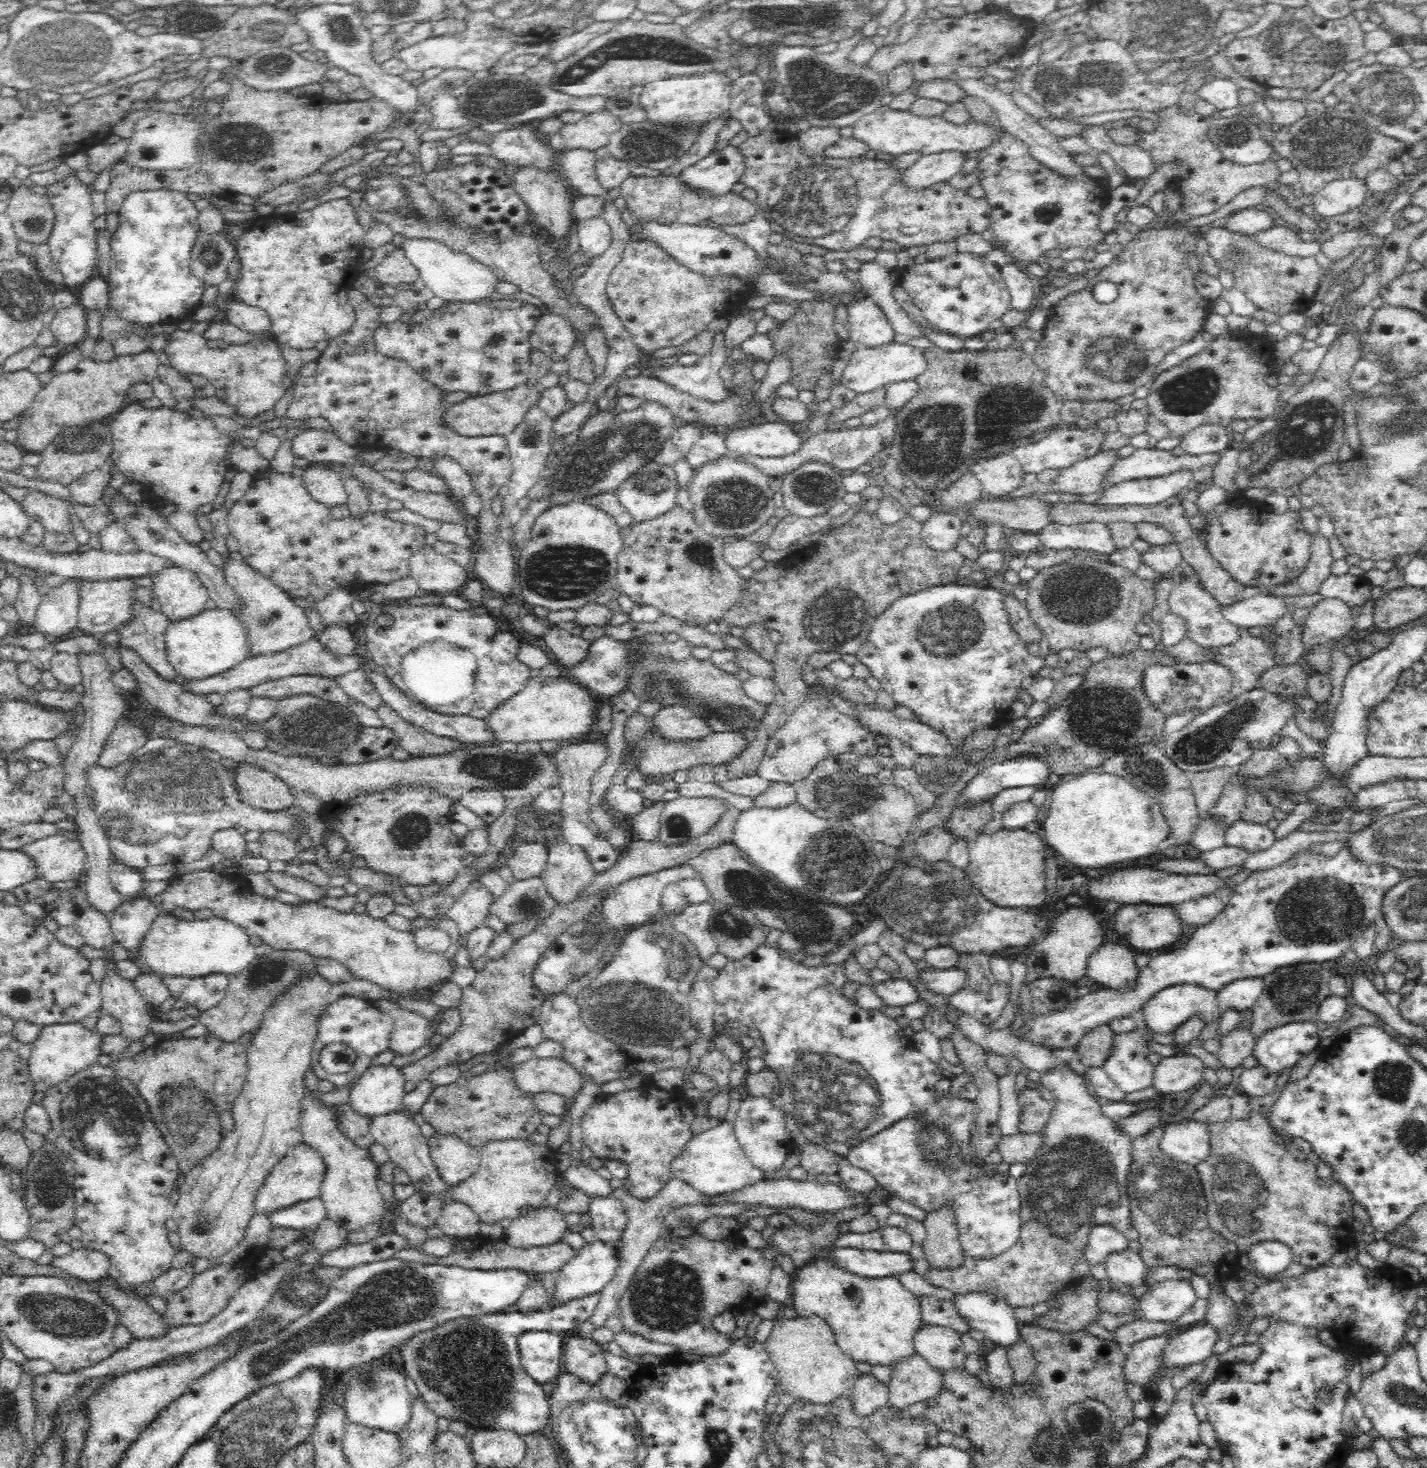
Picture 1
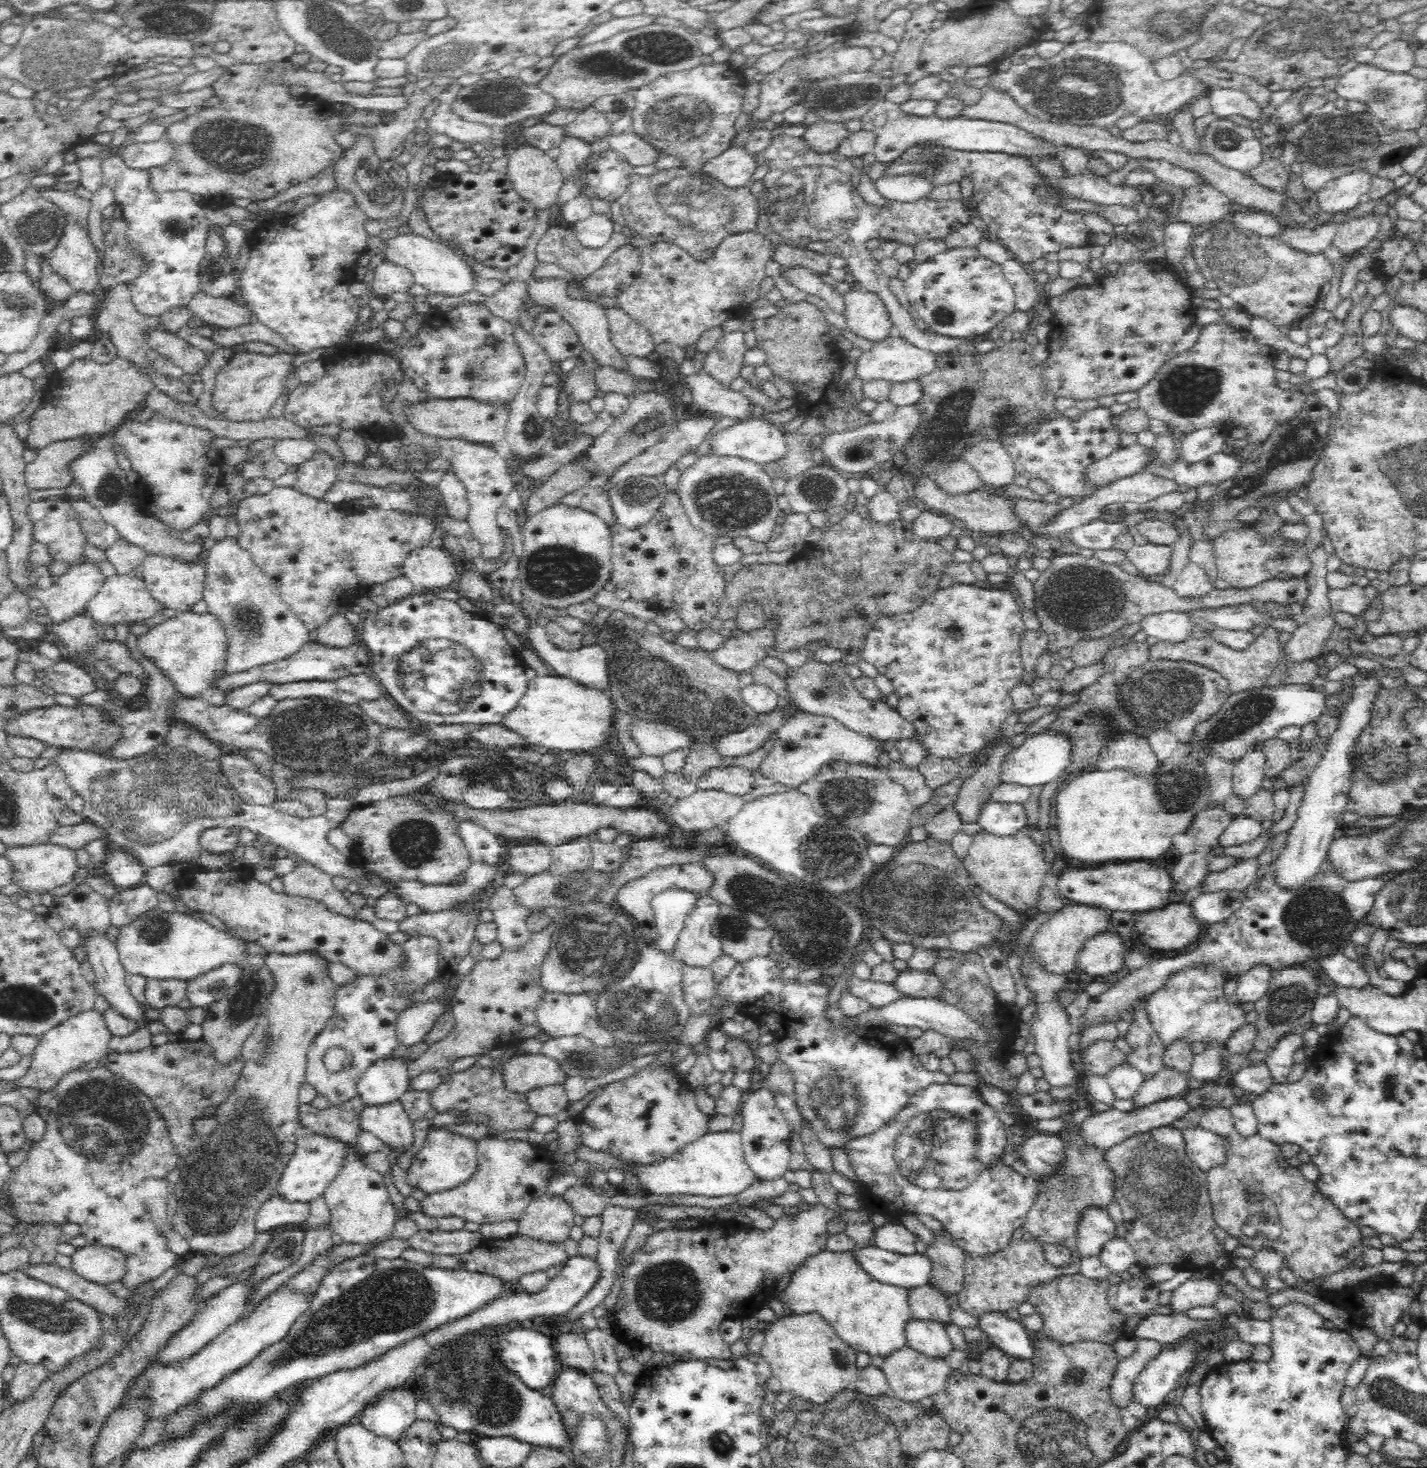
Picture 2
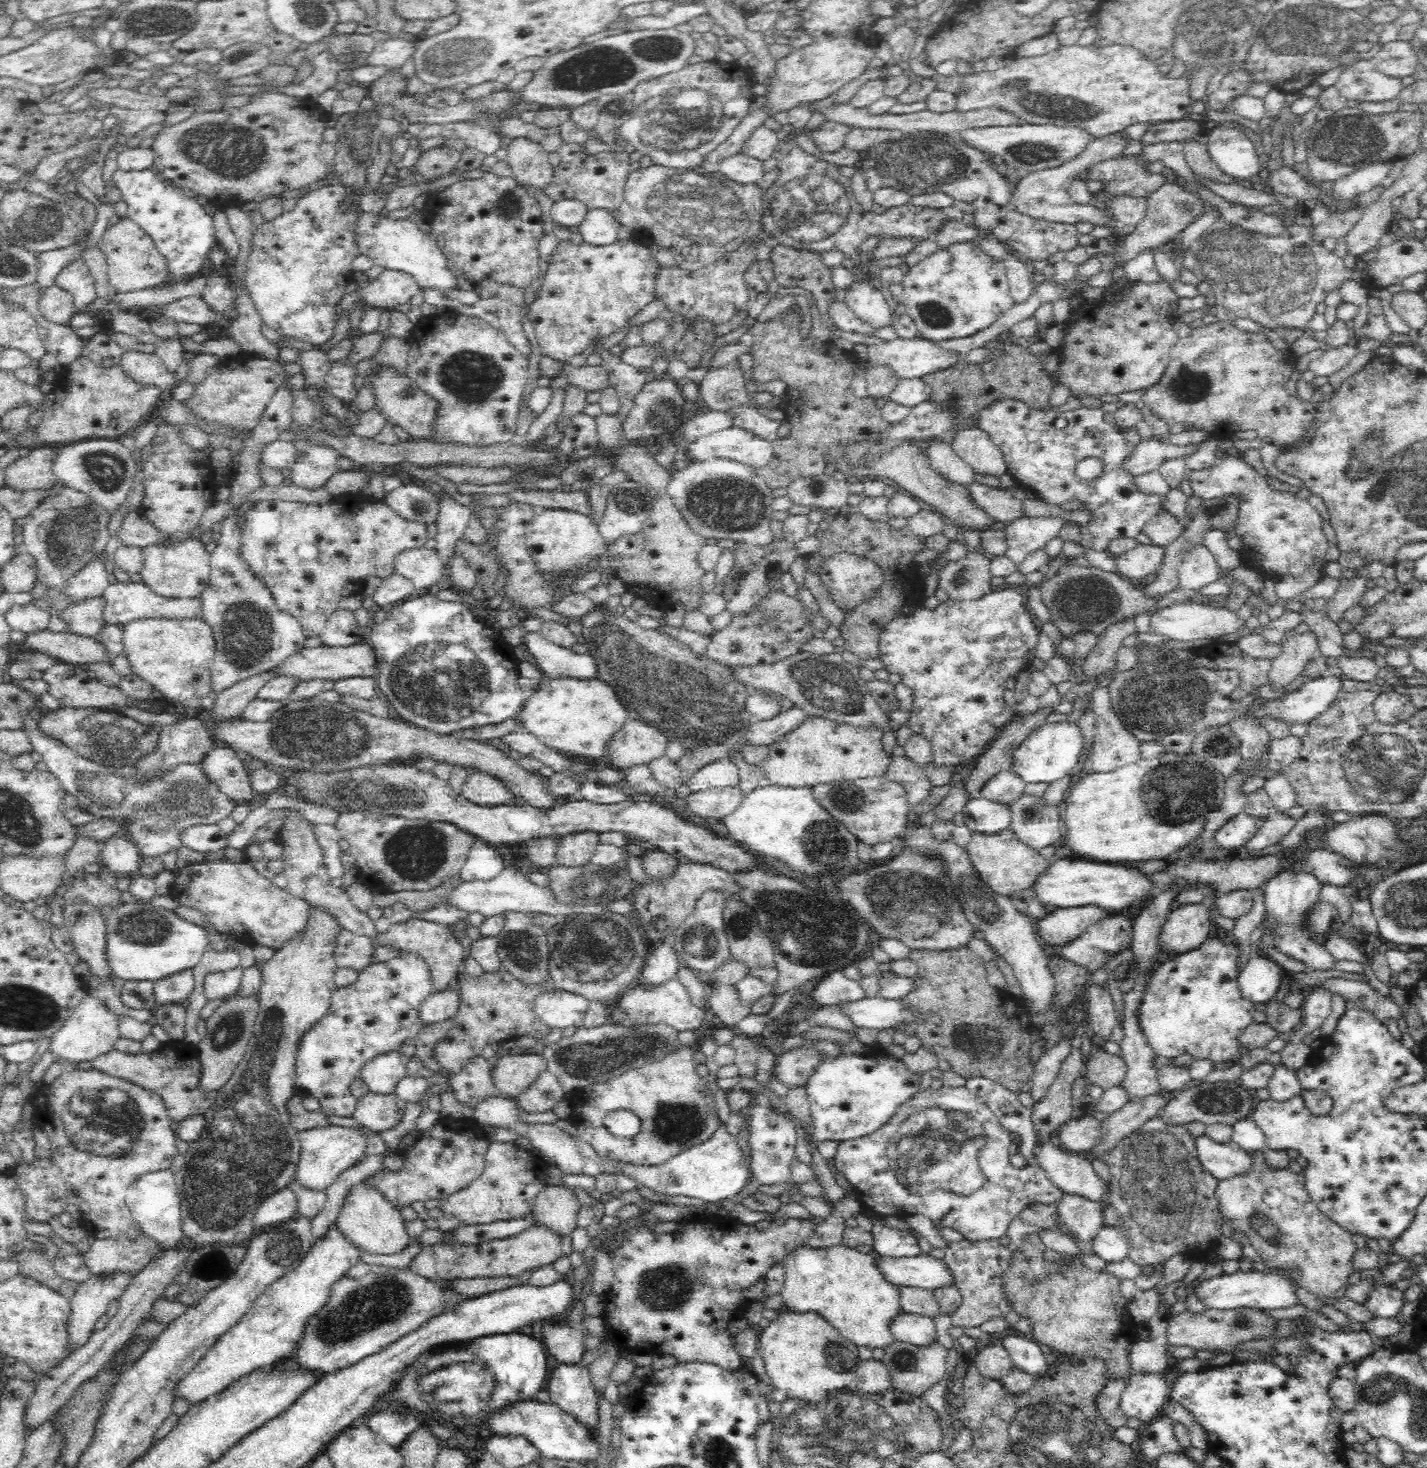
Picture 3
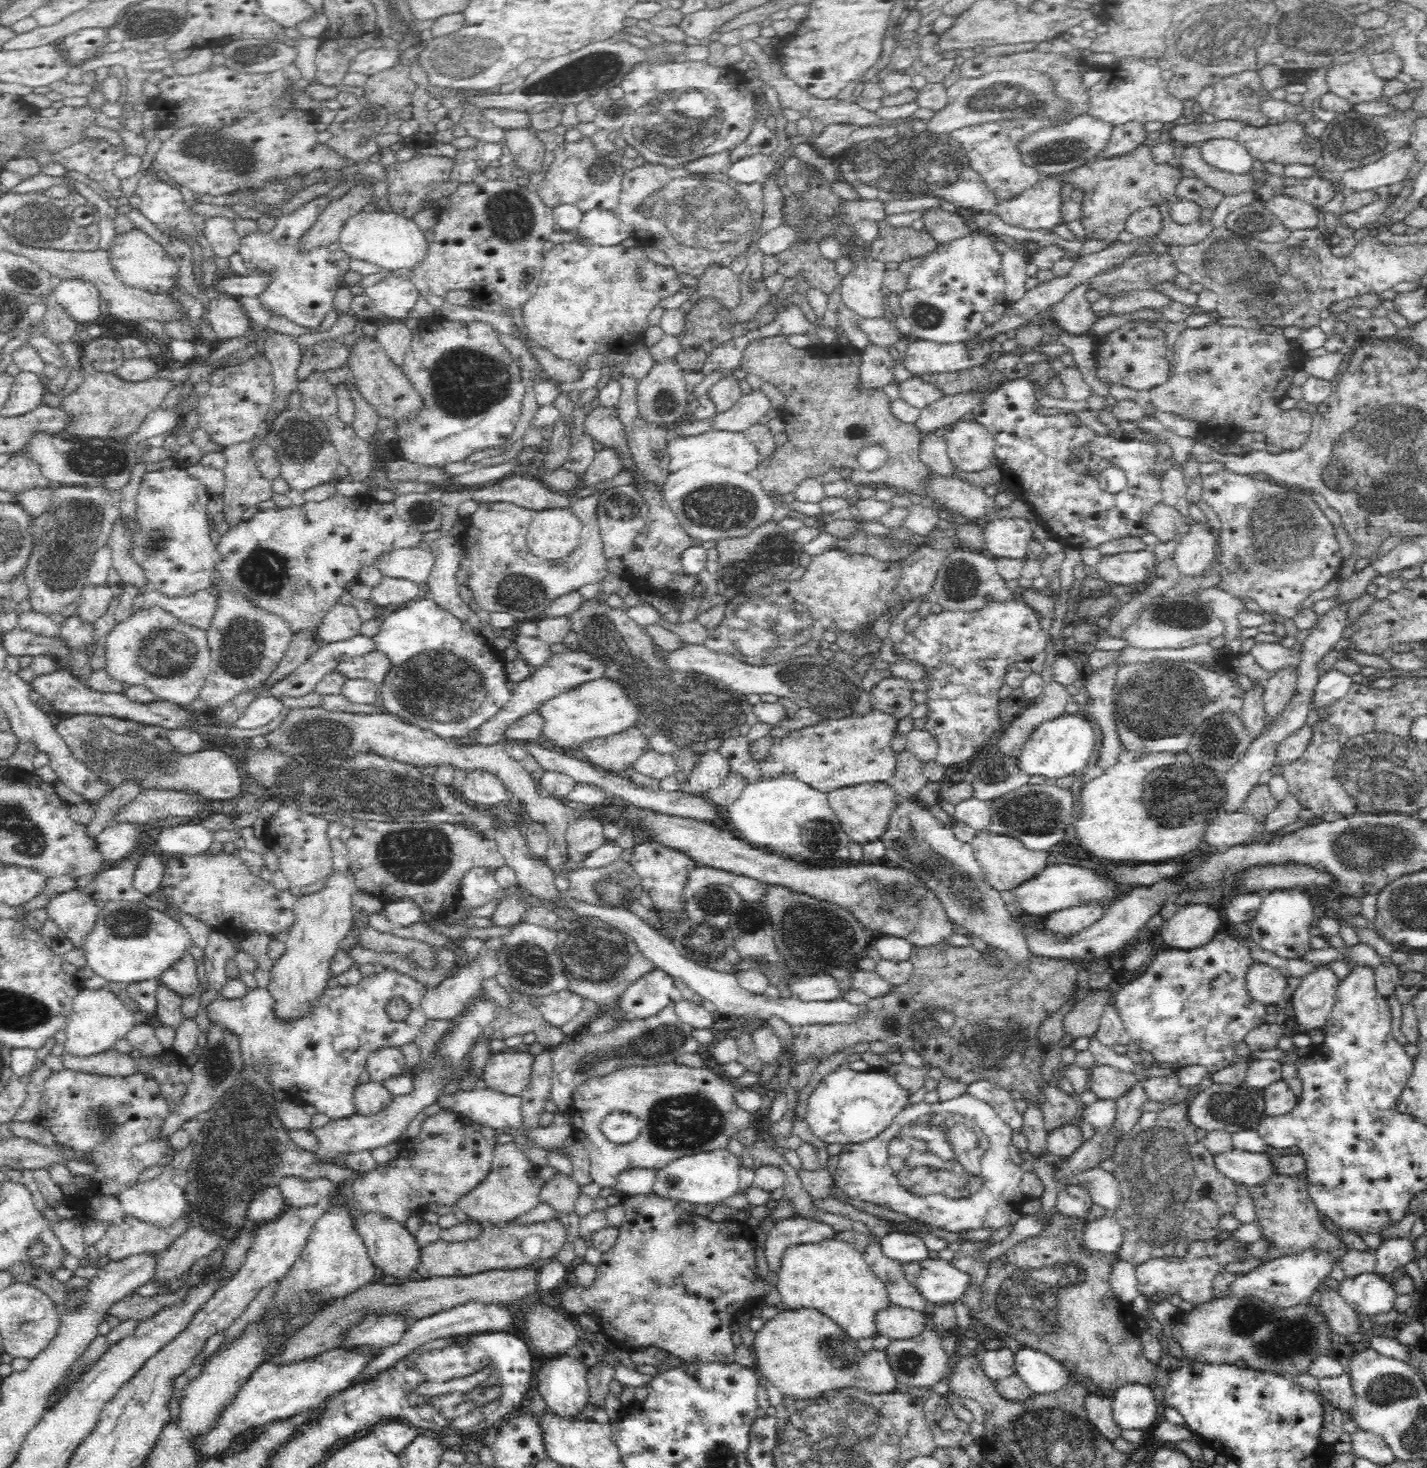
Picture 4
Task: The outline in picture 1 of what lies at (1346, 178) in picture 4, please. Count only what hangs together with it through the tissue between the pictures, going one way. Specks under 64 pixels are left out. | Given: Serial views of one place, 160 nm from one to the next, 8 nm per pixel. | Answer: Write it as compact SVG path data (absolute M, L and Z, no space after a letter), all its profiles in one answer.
M1365 179L1333 180L1312 196L1312 206L1314 212L1325 219L1365 204L1366 192L1368 187Z

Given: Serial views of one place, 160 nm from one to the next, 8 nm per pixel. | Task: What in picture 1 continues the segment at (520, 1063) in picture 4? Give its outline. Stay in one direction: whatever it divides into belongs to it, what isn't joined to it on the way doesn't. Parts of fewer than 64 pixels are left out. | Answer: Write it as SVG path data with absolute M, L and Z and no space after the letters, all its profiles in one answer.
M532 1057L512 1070L517 1084L524 1092L534 1095L554 1093L574 1100L584 1088L584 1076L569 1062L559 1057L538 1059Z

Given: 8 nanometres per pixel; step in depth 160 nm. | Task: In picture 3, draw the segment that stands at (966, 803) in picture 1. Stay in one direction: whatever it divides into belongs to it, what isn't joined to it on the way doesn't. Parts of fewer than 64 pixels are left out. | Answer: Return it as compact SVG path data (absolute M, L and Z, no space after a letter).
M1062 721L1043 723L1028 738L1013 750L1010 756L1010 771L1018 775L1025 784L1052 784L1069 774L1077 765L1078 757L1083 749L1082 735L1077 723Z

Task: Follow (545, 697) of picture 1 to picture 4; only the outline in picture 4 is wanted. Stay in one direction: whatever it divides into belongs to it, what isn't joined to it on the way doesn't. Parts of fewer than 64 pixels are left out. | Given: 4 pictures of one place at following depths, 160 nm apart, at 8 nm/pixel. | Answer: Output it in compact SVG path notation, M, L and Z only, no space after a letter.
M604 676L580 684L574 684L570 688L564 688L564 692L557 693L556 696L552 696L552 698L548 698L548 700L538 704L533 712L536 712L537 716L540 717L541 734L539 739L541 741L551 748L580 756L581 748L590 743L591 740L606 738L611 734L628 728L630 724L637 723L635 707L628 701L628 697L622 691L622 687Z

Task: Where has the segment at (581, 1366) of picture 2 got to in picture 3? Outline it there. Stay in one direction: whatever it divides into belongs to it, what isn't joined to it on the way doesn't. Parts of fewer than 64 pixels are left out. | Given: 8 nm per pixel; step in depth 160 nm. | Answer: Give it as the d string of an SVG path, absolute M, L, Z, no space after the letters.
M568 1324L544 1326L544 1332L539 1334L547 1350L561 1364L580 1364L585 1347L585 1336L581 1329Z

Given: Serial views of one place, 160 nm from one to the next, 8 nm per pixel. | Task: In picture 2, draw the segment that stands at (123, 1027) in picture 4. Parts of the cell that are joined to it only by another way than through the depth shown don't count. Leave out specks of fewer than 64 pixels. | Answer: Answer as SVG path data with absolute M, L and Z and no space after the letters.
M96 1009L73 1016L62 1024L49 1028L40 1038L38 1045L30 1055L31 1065L27 1073L16 1080L16 1088L32 1088L44 1092L56 1086L70 1071L84 1069L92 1060L103 1061L110 1054L108 1033L104 1019Z

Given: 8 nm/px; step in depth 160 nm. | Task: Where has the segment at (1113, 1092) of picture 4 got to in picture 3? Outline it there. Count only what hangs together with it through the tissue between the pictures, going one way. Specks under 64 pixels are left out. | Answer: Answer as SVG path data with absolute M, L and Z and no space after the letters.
M1095 1045L1090 1056L1085 1060L1087 1082L1106 1089L1123 1082L1126 1063L1122 1056L1106 1052L1102 1045Z

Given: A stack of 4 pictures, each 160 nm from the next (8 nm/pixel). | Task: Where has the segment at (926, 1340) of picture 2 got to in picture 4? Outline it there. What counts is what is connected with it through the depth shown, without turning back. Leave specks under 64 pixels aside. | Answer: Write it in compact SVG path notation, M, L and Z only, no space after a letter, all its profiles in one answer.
M894 1305L879 1312L876 1324L879 1334L888 1336L892 1341L915 1339L917 1336L923 1335L926 1328L923 1313Z

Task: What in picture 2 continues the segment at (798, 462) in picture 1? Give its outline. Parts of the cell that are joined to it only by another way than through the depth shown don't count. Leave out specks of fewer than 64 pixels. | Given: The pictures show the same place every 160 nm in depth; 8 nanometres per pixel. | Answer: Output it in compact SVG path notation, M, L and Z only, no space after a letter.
M914 405L902 406L896 408L894 414L886 418L883 422L870 422L848 431L821 436L824 440L822 440L822 444L820 444L820 449L818 450L824 455L824 462L843 475L847 476L853 473L875 471L880 469L885 461L892 460L894 455L903 450L905 442L909 440L911 433L917 428L918 424L919 414L918 411L916 411L916 407L914 407Z

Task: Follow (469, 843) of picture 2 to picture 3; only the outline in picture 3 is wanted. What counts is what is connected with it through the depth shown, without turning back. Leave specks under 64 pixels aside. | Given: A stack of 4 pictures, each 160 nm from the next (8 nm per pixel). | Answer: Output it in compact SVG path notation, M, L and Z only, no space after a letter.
M472 835L472 846L468 850L460 876L463 880L492 878L503 871L508 864L506 854L496 851L492 846L479 836Z

